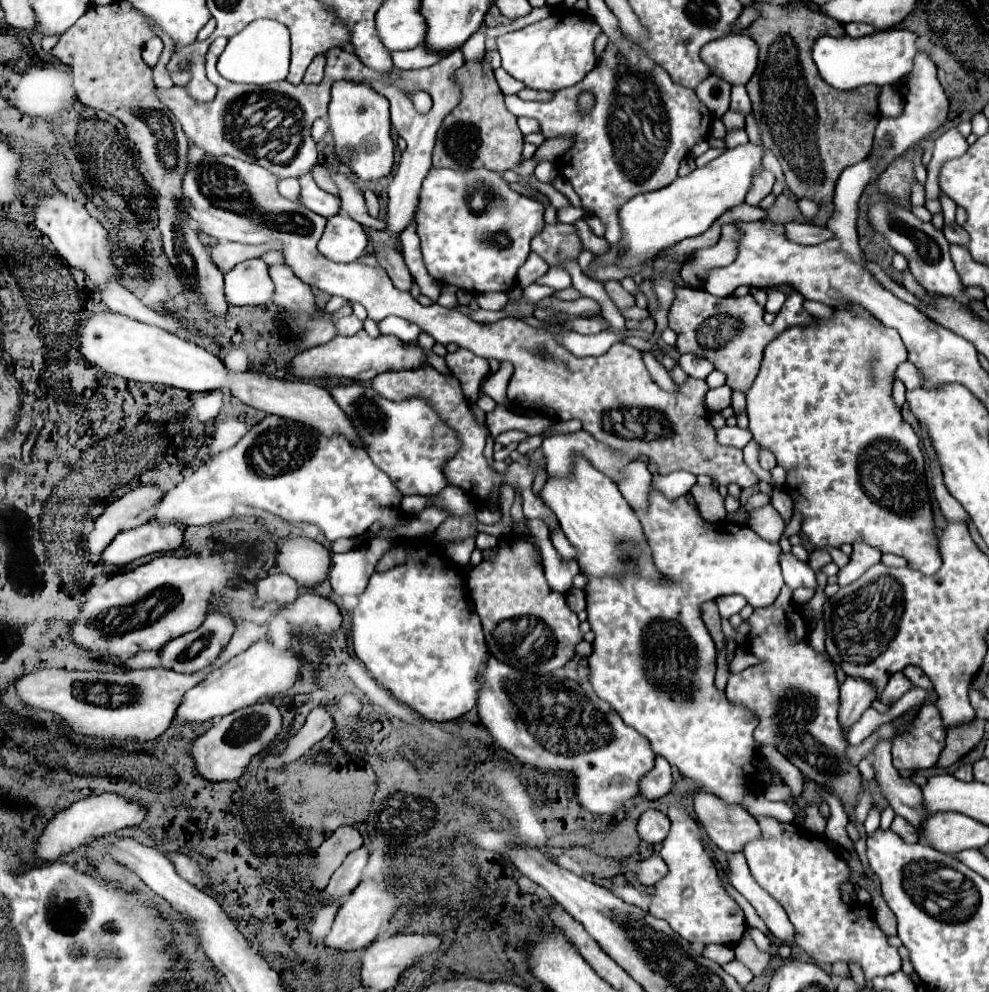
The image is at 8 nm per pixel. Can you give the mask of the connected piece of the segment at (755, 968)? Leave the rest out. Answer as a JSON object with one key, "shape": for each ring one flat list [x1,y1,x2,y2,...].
{"shape":[[750,927,746,929,742,938,734,947,735,958,747,965,753,971,753,975,759,975,769,965,771,955,757,948,751,939,749,929]]}

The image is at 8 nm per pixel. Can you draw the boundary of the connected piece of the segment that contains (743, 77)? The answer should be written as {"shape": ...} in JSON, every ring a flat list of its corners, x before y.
{"shape":[[747,33,729,35,707,43,701,49,701,59,727,83,747,85,757,69,757,43]]}

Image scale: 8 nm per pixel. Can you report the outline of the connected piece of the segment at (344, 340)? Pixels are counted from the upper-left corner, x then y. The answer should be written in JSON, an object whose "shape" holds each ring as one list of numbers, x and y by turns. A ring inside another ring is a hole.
{"shape":[[363,329,355,333,353,337,337,335,329,343,311,347,309,351,301,351,291,361,291,371,299,379,351,379,351,381,369,381,377,377,383,371,399,371,399,369,417,369,421,365,427,365,425,349,421,349,417,343,403,343,397,337,391,335,379,335,369,337]]}

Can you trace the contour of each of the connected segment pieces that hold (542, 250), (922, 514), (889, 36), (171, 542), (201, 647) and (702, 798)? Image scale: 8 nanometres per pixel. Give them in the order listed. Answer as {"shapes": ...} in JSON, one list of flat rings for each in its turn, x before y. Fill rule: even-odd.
{"shapes":[[[545,225,545,229,531,241,533,251,545,259,549,267,563,267,567,261,577,261,585,249,577,237,575,225]],[[845,305,845,307,835,307,831,319,817,319,815,325,797,325,785,329,781,335,777,335,763,353,761,369,759,375,755,377,753,385,745,393,747,397,747,415,749,415,749,429,753,433,753,439,771,449,777,457,777,465,781,465,787,471,787,483,785,491,793,499,793,513,801,513,801,533,817,547,841,547,845,543,857,543,863,541,883,553,893,553,899,557,905,557,907,563,921,571,923,575,935,575,941,567,941,553,937,551,937,537,935,537,935,523,933,523,933,509,931,509,931,497,929,497,929,487,925,479,925,457,919,445,917,433,911,429,909,423,903,421,901,409,893,401,893,375,899,363,907,361,908,352,905,351,901,337,897,335,895,329,885,327,879,319,873,319,869,311,857,305],[875,499,885,499,885,507,881,507]],[[907,29,875,31,867,37,819,37,813,45,813,61,823,81,839,91,851,91,863,85,891,85,909,75,917,55,917,35]],[[149,521,141,527,135,527,135,529,129,529,129,531,123,531,119,533,111,545,103,551,103,561,105,563,111,563,111,565,127,565,139,557,145,557,145,555,151,555,151,553,161,553,161,551,173,551,177,547,181,547,183,543,183,527,179,523,169,523,169,525,163,525,163,523,157,523,157,521]],[[215,609,207,615,207,619,203,621,203,625,191,633,185,633,173,641,169,641,161,651,163,651,163,661,161,667,165,669,173,669,173,671,181,671,181,673,195,673,199,669,209,667,217,655,225,649,225,645,229,643,231,635,235,631,235,623,233,619,225,613,225,609]],[[701,789,693,795,693,813,709,839,727,853,741,851,759,833,759,825,743,807,725,805,719,797]]]}

